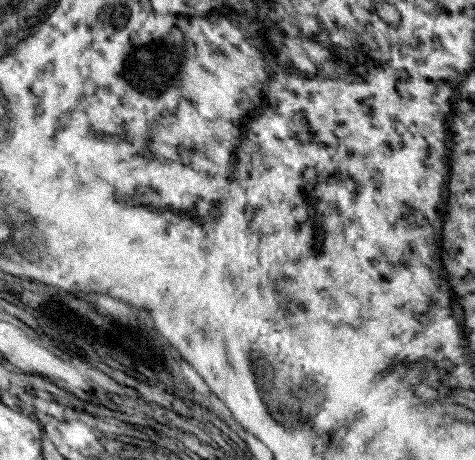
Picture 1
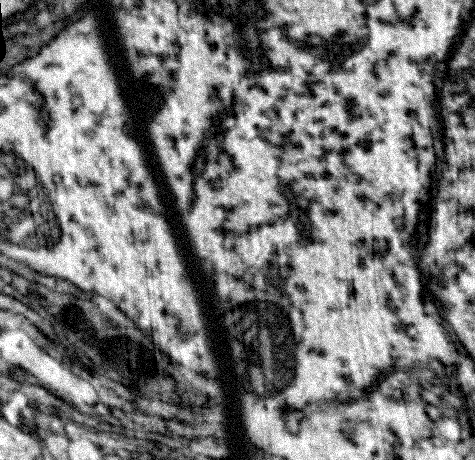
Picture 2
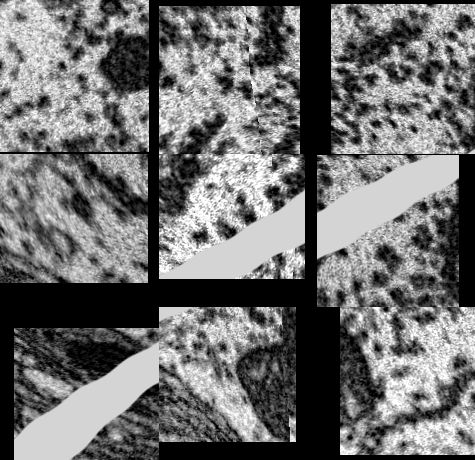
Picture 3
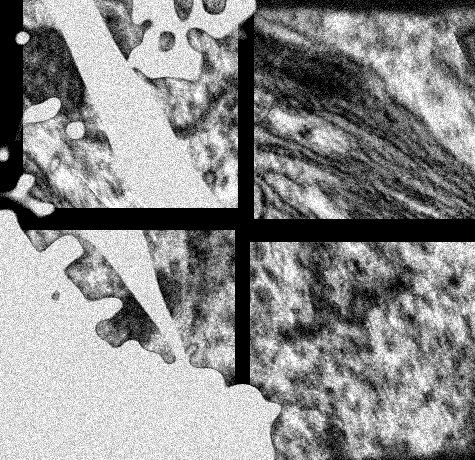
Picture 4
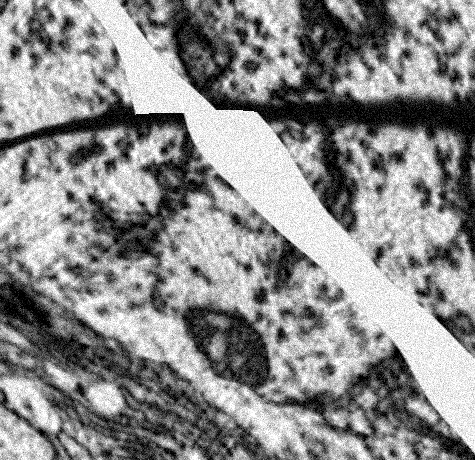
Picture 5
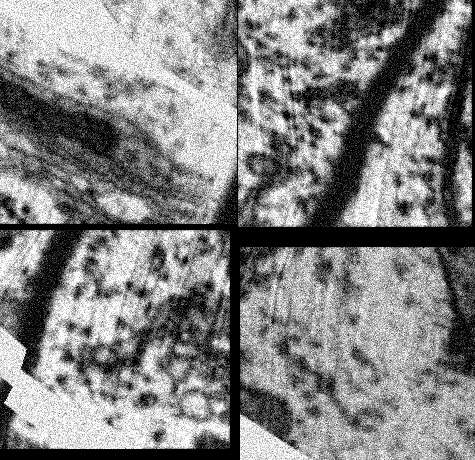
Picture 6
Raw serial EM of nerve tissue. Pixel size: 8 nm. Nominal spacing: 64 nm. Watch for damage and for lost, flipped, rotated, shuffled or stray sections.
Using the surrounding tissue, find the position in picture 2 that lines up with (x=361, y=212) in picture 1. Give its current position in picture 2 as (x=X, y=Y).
(x=342, y=206)

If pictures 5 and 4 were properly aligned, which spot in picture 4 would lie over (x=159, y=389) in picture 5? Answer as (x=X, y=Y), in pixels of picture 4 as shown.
(x=414, y=153)

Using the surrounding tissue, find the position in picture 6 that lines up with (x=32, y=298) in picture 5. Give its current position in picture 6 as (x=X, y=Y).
(x=118, y=124)

